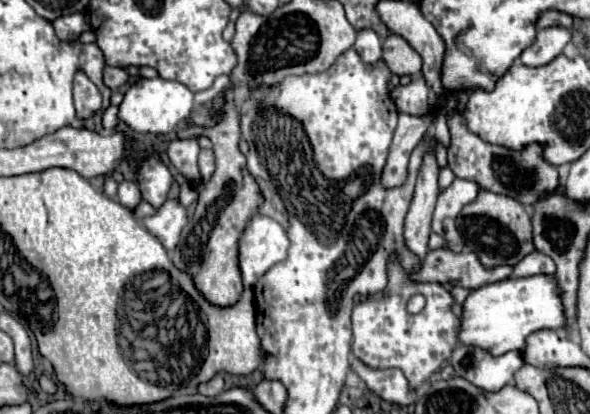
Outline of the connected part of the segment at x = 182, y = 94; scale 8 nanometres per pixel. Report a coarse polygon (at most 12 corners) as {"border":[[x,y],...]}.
{"border":[[141,78],[119,120],[133,132],[169,134],[193,108],[175,80]]}

